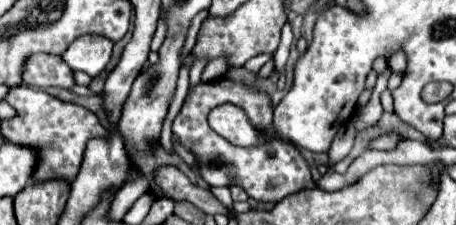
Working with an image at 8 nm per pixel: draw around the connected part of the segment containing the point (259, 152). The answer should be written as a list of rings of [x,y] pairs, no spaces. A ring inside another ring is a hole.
[[[217,78],[213,82],[199,82],[195,88],[189,90],[181,112],[173,120],[173,134],[177,136],[179,144],[185,146],[189,152],[195,154],[197,160],[197,172],[207,182],[207,186],[241,186],[249,198],[257,202],[281,202],[285,196],[291,196],[295,192],[317,188],[317,182],[311,178],[309,162],[301,156],[301,152],[285,142],[269,140],[263,146],[253,148],[239,148],[221,138],[217,132],[213,132],[207,124],[209,112],[219,104],[237,104],[245,108],[247,116],[261,128],[263,132],[273,132],[271,118],[273,118],[273,104],[269,94],[247,88],[243,84],[235,84],[227,78]]]

